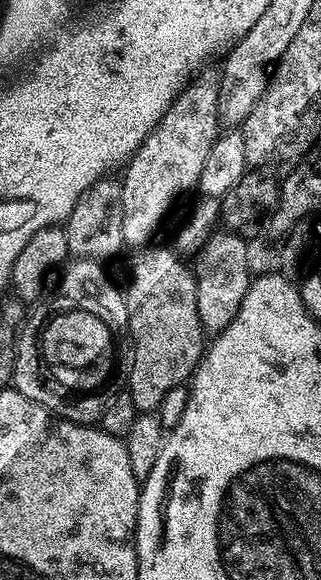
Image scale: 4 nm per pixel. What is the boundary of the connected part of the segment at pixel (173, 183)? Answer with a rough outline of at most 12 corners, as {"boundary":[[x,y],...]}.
{"boundary":[[189,83],[123,169],[122,238],[143,249],[199,185],[218,87]]}

